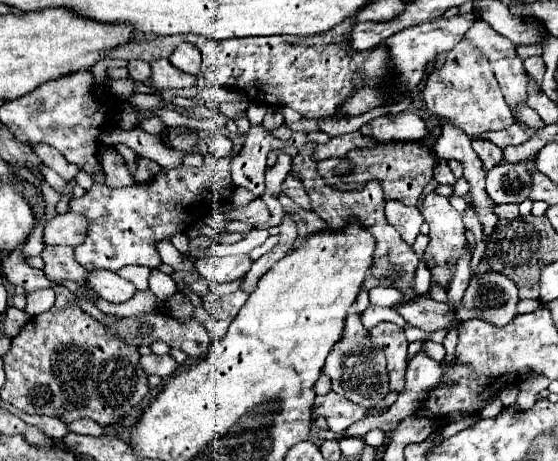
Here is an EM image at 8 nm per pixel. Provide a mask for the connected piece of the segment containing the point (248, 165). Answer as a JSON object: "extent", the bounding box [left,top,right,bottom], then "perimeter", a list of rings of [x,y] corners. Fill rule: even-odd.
{"extent":[232,126,284,196],"perimeter":[[[252,126],[246,134],[242,150],[232,156],[232,182],[242,186],[258,196],[264,194],[264,174],[266,174],[266,156],[270,150],[284,148],[284,142],[266,132],[264,126]]]}

